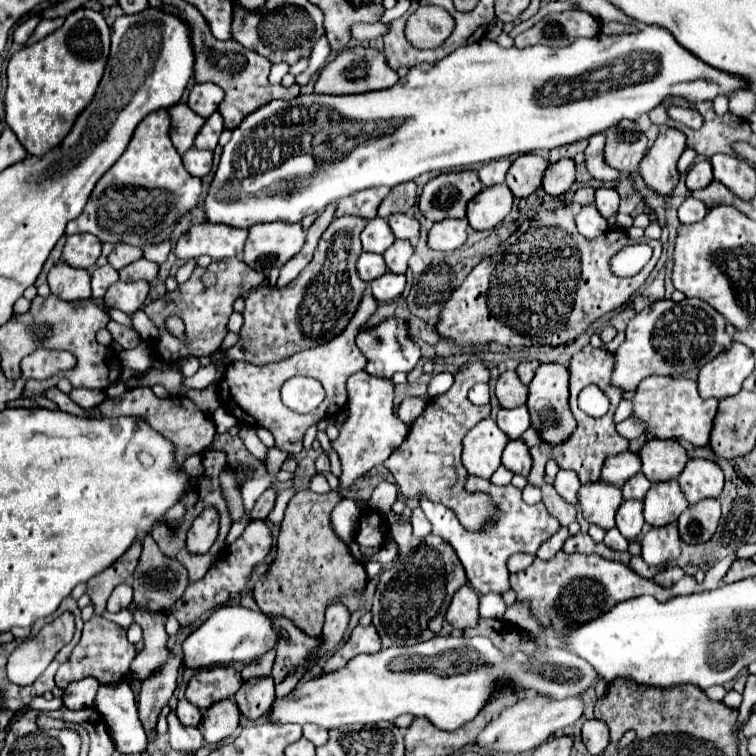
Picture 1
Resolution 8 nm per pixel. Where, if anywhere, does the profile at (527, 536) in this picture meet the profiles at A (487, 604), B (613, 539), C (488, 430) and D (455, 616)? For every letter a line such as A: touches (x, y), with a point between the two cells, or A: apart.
A: touches (490, 592)
B: apart
C: touches (479, 477)
D: touches (474, 589)

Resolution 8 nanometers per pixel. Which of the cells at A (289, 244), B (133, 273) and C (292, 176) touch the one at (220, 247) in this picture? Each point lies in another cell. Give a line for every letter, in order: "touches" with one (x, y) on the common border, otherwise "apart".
A: touches (244, 243)
B: apart
C: touches (226, 224)

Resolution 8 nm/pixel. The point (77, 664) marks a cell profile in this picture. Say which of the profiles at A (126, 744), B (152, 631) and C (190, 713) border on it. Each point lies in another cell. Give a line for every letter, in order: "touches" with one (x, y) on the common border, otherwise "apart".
A: touches (112, 684)
B: touches (131, 662)
C: apart

